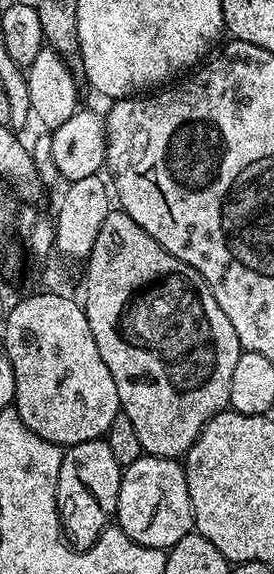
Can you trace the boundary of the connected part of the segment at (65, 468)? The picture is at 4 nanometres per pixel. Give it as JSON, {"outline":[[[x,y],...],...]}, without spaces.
{"outline":[[[105,439],[76,443],[63,452],[58,472],[58,518],[62,521],[62,532],[71,549],[85,551],[93,547],[105,529],[111,528],[118,512],[118,496],[122,482],[123,466],[116,463],[112,447]]]}

